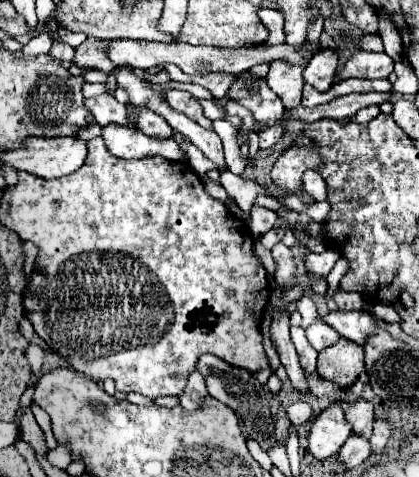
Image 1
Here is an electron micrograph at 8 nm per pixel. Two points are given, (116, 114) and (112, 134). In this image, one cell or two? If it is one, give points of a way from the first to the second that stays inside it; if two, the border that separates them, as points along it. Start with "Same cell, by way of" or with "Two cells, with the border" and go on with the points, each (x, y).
Two cells, with the border (103, 127), (107, 126), (107, 124), (121, 124), (122, 126), (127, 126), (128, 128), (131, 128), (131, 130), (139, 130)

